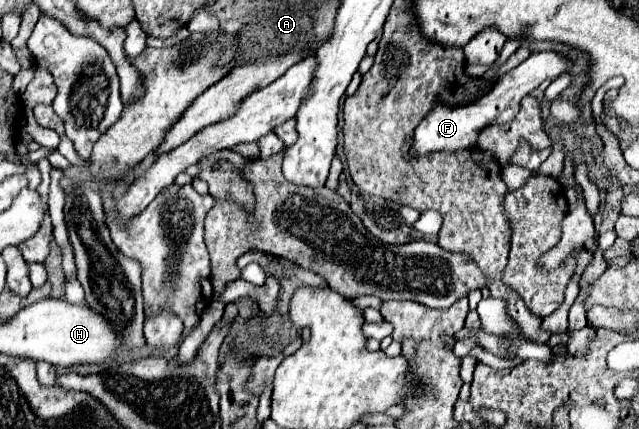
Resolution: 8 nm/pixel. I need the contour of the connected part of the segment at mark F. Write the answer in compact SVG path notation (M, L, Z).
M543 51L533 53L529 59L525 59L521 65L511 69L507 75L499 79L499 83L489 91L489 95L479 97L475 103L465 107L435 107L415 129L415 153L433 153L433 151L457 151L475 147L479 131L487 125L495 123L507 123L517 115L519 101L529 95L535 87L539 87L545 79L557 79L561 73L569 71L571 61L555 51Z

